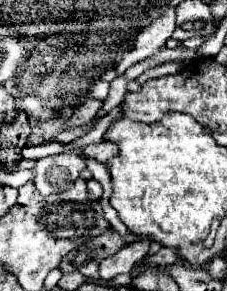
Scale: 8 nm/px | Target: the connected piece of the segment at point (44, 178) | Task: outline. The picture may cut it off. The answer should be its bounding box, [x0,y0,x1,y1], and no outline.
[31,152,85,196]

